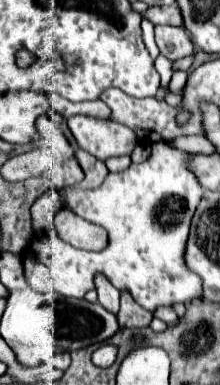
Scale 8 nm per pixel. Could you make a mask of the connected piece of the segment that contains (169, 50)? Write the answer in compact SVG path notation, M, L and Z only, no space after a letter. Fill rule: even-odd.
M158 25L156 27L156 43L160 47L160 53L166 55L168 59L176 61L186 55L194 53L194 43L188 31L182 27L172 27L172 25Z

